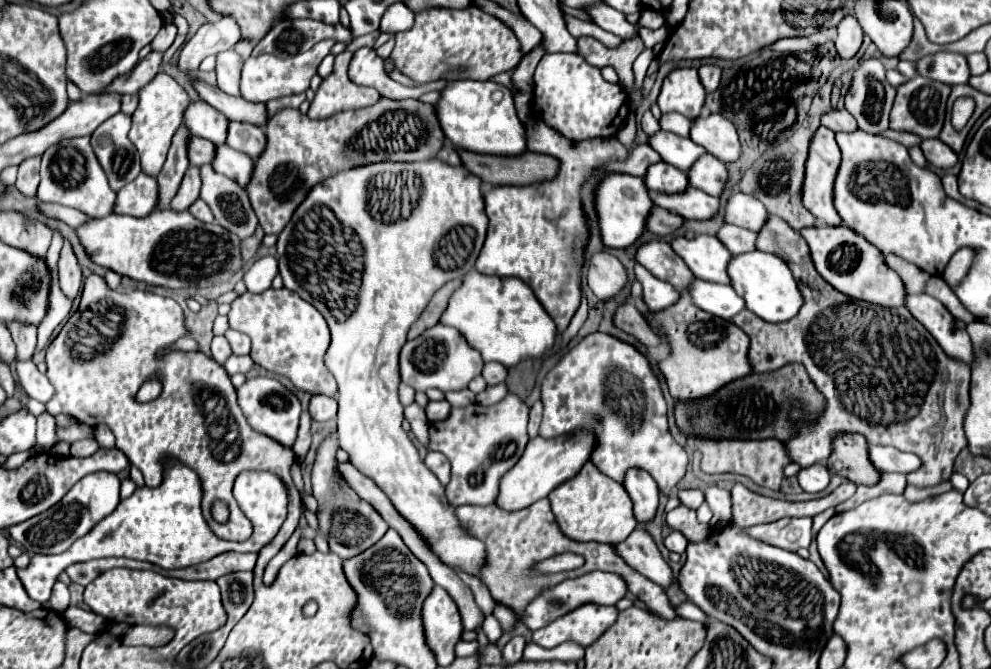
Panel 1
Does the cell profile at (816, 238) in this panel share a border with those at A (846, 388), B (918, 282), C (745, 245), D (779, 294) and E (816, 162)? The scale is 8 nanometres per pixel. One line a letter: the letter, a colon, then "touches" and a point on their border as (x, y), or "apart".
A: touches (821, 274)
B: touches (895, 272)
C: apart
D: apart
E: touches (830, 225)

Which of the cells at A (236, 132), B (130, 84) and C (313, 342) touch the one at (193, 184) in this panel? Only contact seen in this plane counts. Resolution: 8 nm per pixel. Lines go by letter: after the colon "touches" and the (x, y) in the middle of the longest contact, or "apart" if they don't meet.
A: apart
B: apart
C: apart

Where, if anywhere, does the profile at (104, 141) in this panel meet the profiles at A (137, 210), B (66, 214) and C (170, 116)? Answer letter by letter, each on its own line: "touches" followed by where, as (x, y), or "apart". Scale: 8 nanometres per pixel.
A: touches (129, 182)
B: apart
C: touches (134, 144)

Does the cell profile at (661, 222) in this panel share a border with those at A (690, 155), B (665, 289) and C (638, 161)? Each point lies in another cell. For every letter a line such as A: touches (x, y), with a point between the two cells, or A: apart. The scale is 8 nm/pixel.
A: apart
B: apart
C: apart

